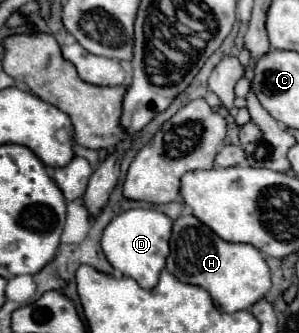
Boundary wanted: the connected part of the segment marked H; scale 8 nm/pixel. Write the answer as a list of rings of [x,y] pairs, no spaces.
[[[181,215],[173,223],[171,253],[167,257],[167,271],[179,281],[203,287],[211,293],[215,305],[225,313],[249,309],[271,289],[269,267],[259,249],[247,243],[227,243],[203,225],[195,215]]]

